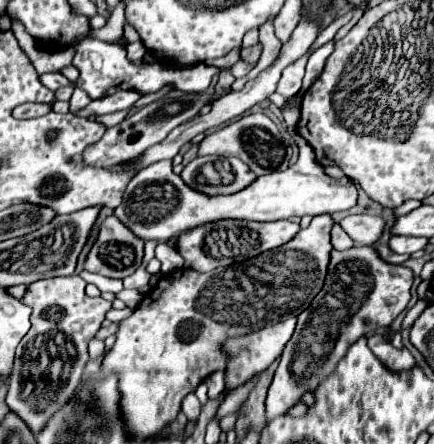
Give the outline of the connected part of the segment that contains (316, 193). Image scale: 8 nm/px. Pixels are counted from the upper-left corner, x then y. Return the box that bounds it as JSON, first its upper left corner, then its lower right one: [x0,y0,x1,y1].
[115,128,357,242]

